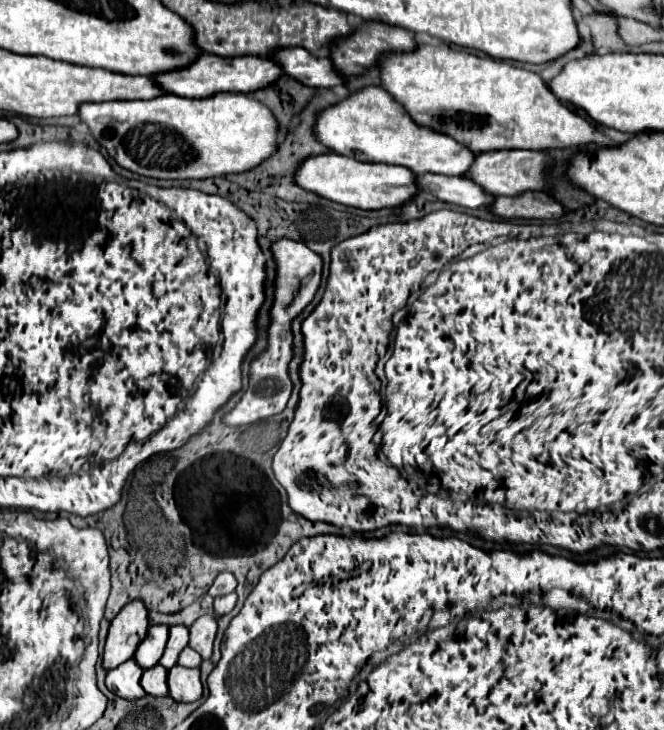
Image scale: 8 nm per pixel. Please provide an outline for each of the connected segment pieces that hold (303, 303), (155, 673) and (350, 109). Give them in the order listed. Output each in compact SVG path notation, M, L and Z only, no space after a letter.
M278 240L272 246L272 254L278 264L278 278L276 278L276 300L272 306L272 322L270 322L270 348L252 362L250 386L242 396L242 400L236 404L236 408L224 418L224 422L230 426L242 426L266 420L274 414L280 414L286 408L288 398L292 394L292 380L288 376L288 364L294 356L292 320L300 316L304 308L314 300L322 280L322 258L302 242Z
M156 664L148 670L144 670L140 684L146 690L146 694L150 694L150 696L166 696L168 694L166 676L168 676L168 670L164 666Z
M364 88L352 98L338 102L324 110L314 126L318 140L332 152L350 156L362 162L384 162L400 164L416 174L446 174L446 176L466 176L476 154L454 138L446 134L434 134L426 126L418 126L390 94L382 88Z

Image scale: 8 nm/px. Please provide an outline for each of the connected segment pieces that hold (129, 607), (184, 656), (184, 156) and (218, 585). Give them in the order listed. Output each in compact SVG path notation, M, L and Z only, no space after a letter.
M138 600L128 602L110 624L104 648L104 668L110 670L130 660L138 644L144 640L146 630L148 630L148 610L144 602Z
M186 646L186 648L182 650L182 654L178 656L178 664L188 666L188 668L198 668L200 662L202 662L202 660L200 660L200 654L194 652L190 646Z
M162 94L154 100L118 100L82 104L80 118L92 136L126 170L162 180L206 180L228 174L242 174L266 162L278 150L278 120L274 114L248 94L214 94L210 98L182 98Z
M222 572L222 574L216 576L216 580L210 586L208 594L210 596L222 596L222 594L228 594L228 592L234 592L234 590L236 590L236 578L234 578L234 574Z

